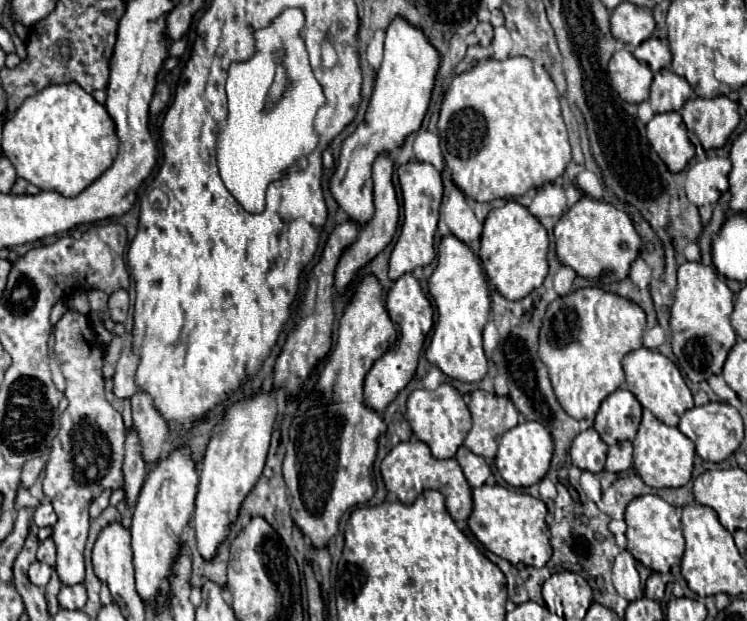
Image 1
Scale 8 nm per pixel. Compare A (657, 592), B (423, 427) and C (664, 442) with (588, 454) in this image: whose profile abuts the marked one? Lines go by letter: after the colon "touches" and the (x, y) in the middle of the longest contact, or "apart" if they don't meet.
A: apart
B: apart
C: apart

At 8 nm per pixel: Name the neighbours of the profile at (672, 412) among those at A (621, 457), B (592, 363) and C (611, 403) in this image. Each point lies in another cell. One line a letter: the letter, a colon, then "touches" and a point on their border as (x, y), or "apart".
A: apart
B: touches (622, 366)
C: touches (635, 397)

